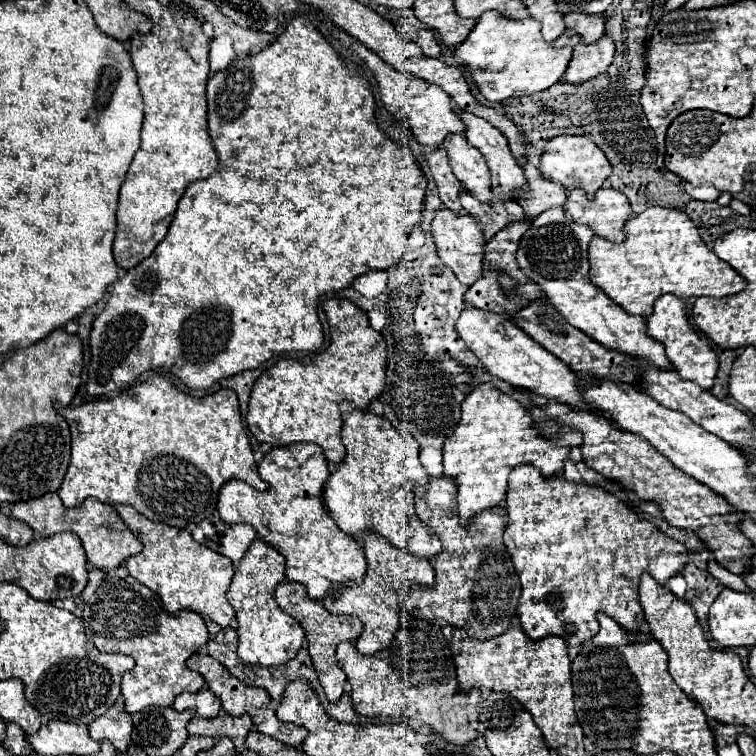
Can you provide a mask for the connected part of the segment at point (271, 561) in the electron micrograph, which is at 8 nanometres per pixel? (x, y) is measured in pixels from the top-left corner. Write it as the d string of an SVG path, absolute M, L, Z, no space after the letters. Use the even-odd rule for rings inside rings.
M256 538L244 558L240 560L232 584L228 588L228 602L236 610L238 620L238 656L246 664L256 666L280 666L296 656L296 652L304 646L304 630L298 620L280 610L274 600L274 588L284 580L286 558L274 550L264 540Z

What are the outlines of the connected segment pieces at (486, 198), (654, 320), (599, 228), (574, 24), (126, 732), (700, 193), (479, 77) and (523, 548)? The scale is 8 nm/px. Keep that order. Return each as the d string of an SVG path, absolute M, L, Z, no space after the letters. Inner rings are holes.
M450 134L450 138L444 142L444 148L450 156L454 176L462 182L464 190L480 202L492 202L490 170L484 156L474 146L470 146L464 136L458 134Z
M664 294L656 300L654 314L648 316L648 334L666 346L666 356L670 358L676 372L684 380L696 382L704 390L710 390L714 386L714 378L718 374L718 356L712 350L712 346L708 344L708 340L702 340L694 332L692 324L688 322L686 304L682 302L682 298L674 296L674 294Z
M576 188L568 194L564 212L576 224L590 226L596 236L610 242L624 240L624 222L632 216L628 198L614 188L600 188L594 198L588 198L582 188Z
M570 12L564 16L566 28L576 30L584 42L596 42L596 38L604 36L604 24L606 18L594 16L594 14L582 14L582 12Z
M118 698L114 702L114 706L110 706L106 710L106 714L98 716L90 724L90 738L92 740L96 740L96 742L110 740L120 752L128 750L128 746L130 746L130 734L132 734L132 718L124 710L122 698Z
M684 182L684 188L686 192L696 198L696 200L702 200L702 202L716 202L720 198L720 192L712 186L712 184L702 184L702 186L692 186L688 182Z
M492 10L484 12L468 38L454 50L460 66L466 66L478 90L492 102L502 102L510 96L530 96L560 82L572 58L572 46L554 48L542 38L542 24L534 18L512 20Z
M518 464L512 474L510 474L510 484L508 484L508 494L506 494L506 510L508 510L508 526L504 530L504 544L508 546L508 552L512 556L512 562L516 566L516 572L520 576L520 582L522 582L522 596L520 596L520 602L518 602L518 616L520 616L520 624L522 624L522 630L532 638L532 640L540 640L544 636L560 636L566 640L568 646L580 646L582 642L586 642L588 638L596 636L598 632L598 622L596 622L596 612L606 612L610 618L614 618L620 626L624 626L626 630L630 632L638 632L640 630L640 624L644 620L642 616L642 606L640 606L640 600L638 600L638 584L640 584L640 576L644 572L650 572L658 584L666 584L666 580L680 572L684 568L684 562L688 562L688 550L684 544L668 538L656 524L652 524L650 520L644 520L644 518L638 518L638 514L626 504L622 502L620 498L616 498L614 494L610 494L608 490L604 490L602 486L590 486L590 484L574 484L574 482L568 482L564 478L546 478L540 470L536 470L534 466L530 464Z

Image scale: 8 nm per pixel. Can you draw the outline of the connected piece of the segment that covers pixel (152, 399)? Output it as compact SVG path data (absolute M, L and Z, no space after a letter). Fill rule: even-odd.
M154 374L114 398L98 398L84 404L70 404L62 408L72 432L72 454L66 476L58 490L64 506L80 506L88 496L104 504L130 504L140 514L154 522L164 522L176 528L192 530L216 510L218 490L224 482L238 478L264 492L268 484L260 478L252 456L250 440L242 426L238 396L230 388L196 398L178 390L166 376Z

